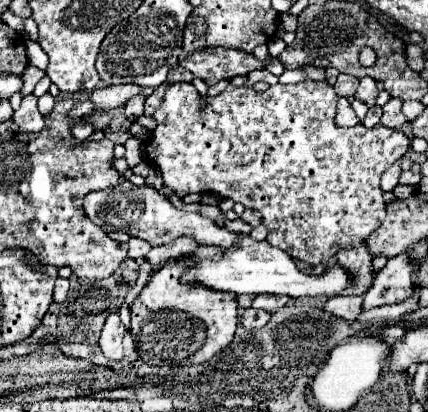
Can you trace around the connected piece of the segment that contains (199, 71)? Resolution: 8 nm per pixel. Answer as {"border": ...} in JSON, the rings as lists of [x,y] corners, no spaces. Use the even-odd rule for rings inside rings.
{"border":[[[203,48],[187,54],[179,64],[203,78],[207,86],[217,84],[223,78],[235,78],[239,74],[249,74],[251,70],[263,70],[273,56],[259,60],[253,52],[243,52],[237,48]]]}

